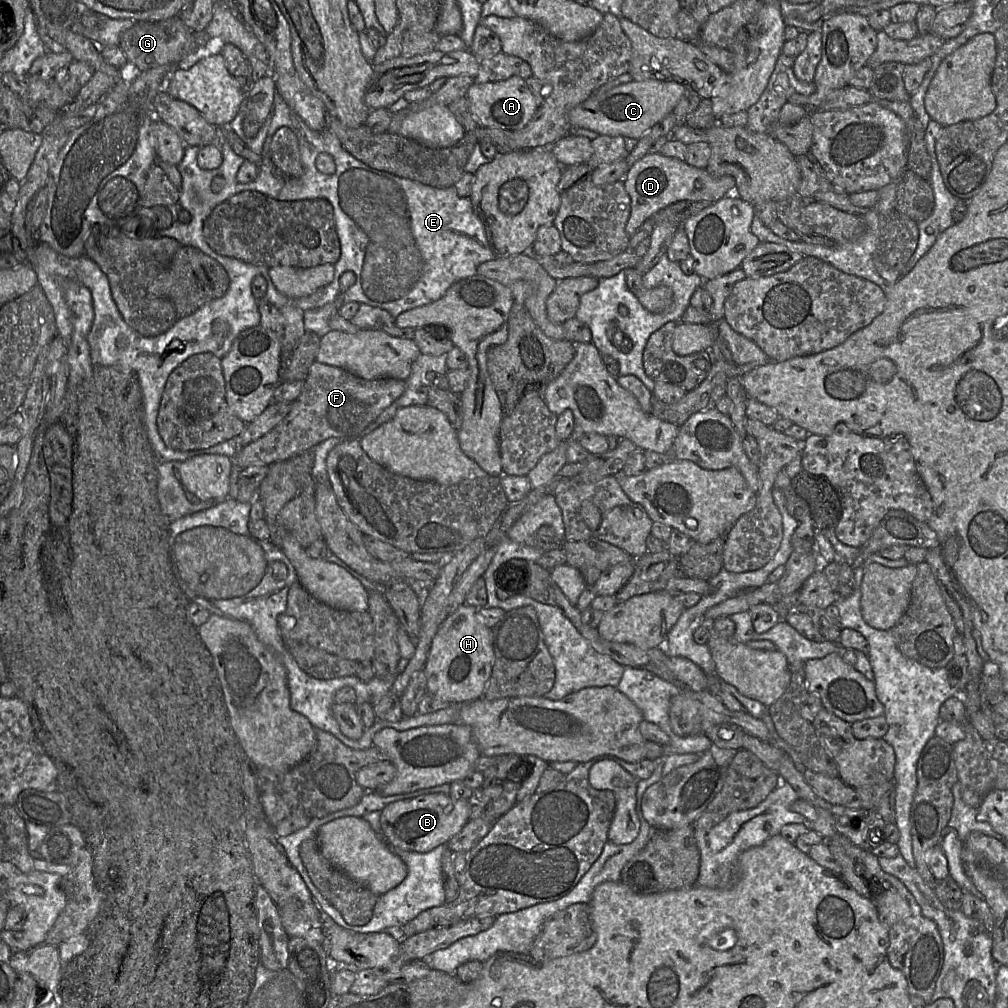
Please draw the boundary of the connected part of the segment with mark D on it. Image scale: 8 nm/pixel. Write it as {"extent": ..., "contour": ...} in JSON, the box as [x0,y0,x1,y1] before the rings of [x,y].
{"extent":[624,153,736,237],"contour":[[[661,153],[646,154],[628,170],[624,187],[631,200],[631,212],[626,233],[632,237],[643,223],[659,210],[678,201],[717,202],[736,191],[732,176],[712,177],[706,169],[696,168],[677,158]]]}

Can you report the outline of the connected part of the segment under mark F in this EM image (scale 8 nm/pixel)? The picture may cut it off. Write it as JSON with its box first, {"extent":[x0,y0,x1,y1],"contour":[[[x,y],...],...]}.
{"extent":[234,361,406,469],"contour":[[[315,361],[290,413],[271,431],[238,451],[234,465],[240,469],[270,466],[296,456],[329,438],[359,441],[359,434],[405,391],[406,383],[396,379],[364,380],[345,369]]]}

